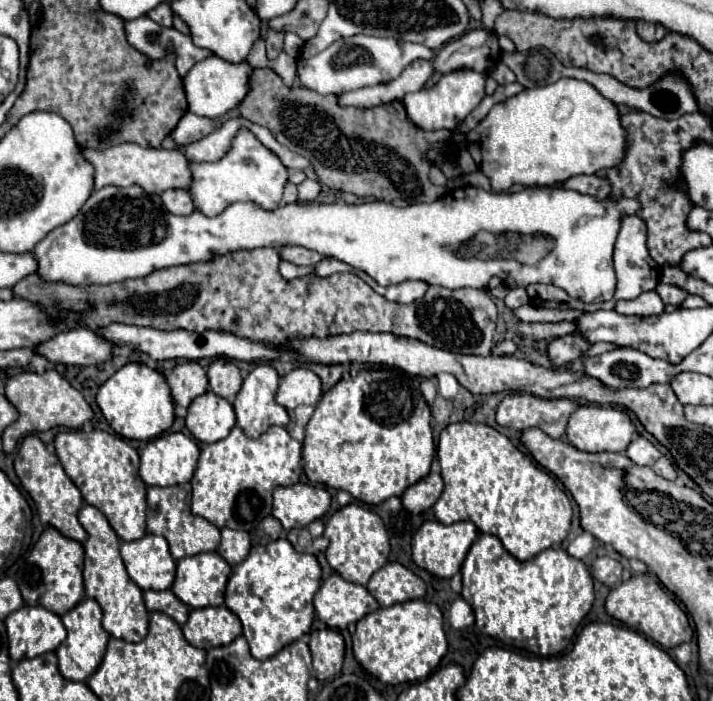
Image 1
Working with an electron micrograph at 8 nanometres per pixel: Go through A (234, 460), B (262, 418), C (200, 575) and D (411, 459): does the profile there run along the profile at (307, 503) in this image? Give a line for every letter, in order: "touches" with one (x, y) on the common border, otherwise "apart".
A: touches (275, 488)
B: apart
C: apart
D: touches (318, 484)

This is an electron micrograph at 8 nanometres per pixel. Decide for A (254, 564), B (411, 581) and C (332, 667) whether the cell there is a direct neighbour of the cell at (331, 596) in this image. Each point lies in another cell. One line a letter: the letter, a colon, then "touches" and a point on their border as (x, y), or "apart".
A: touches (313, 598)
B: touches (372, 596)
C: touches (333, 628)

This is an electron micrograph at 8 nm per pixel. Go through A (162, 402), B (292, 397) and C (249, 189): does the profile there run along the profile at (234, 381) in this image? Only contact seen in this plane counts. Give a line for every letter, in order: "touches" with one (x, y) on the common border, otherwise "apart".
A: apart
B: apart
C: apart

